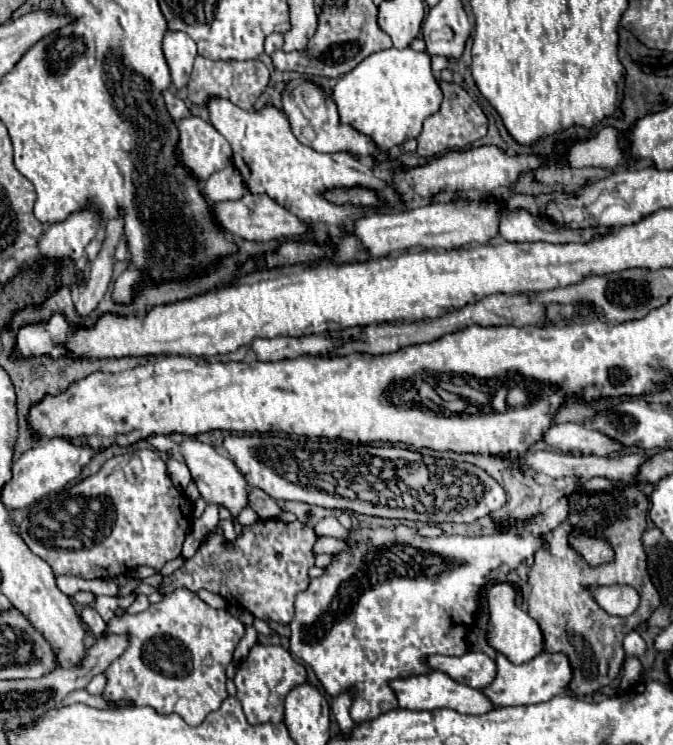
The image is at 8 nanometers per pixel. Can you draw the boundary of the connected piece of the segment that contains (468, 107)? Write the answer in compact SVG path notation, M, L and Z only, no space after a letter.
M438 80L438 84L440 84L440 90L444 94L444 102L442 102L440 110L424 122L424 128L422 128L420 136L416 138L418 140L418 154L424 158L444 154L446 150L464 148L464 146L476 142L478 138L486 136L486 130L488 130L486 114L482 112L482 108L470 98L470 94L460 84L444 82L444 80Z

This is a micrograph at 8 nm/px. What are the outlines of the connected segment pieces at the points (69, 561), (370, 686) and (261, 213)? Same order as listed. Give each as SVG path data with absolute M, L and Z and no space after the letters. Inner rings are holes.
M140 449L126 456L110 458L96 474L50 496L50 500L32 504L30 514L18 530L26 546L46 560L56 576L72 574L84 580L116 578L120 574L128 574L136 566L160 570L166 562L180 556L182 542L190 530L190 502L172 484L166 462L154 450Z
M396 526L396 528L378 528L378 530L352 530L352 538L348 540L348 544L352 546L352 552L340 552L338 560L332 562L326 572L320 578L314 578L310 582L310 586L300 592L296 596L296 612L294 612L294 622L290 624L292 636L290 636L290 652L296 658L302 658L306 664L310 664L318 676L318 680L322 682L322 686L326 688L326 692L330 696L336 696L340 692L344 692L348 686L356 686L356 698L350 710L350 716L356 724L372 720L376 716L380 716L382 712L394 710L398 708L396 696L394 692L388 688L388 682L392 678L404 678L404 676L412 676L412 674L428 674L432 672L426 664L424 658L430 654L444 654L444 656L462 656L468 646L464 640L466 630L452 630L452 626L456 624L472 624L474 618L474 594L478 594L486 584L490 582L504 582L506 574L514 572L518 568L518 564L522 560L528 560L536 554L536 550L540 550L544 546L544 538L536 536L536 534L528 534L528 536L520 536L520 534L490 534L490 536L478 536L478 538L470 538L470 536L438 536L438 538L420 538L414 530L406 528L406 526Z
M246 192L242 198L238 198L234 202L218 202L212 206L212 214L224 232L230 232L244 240L268 242L268 240L276 240L276 238L296 238L306 232L306 224L298 216L294 216L286 208L278 206L266 194Z

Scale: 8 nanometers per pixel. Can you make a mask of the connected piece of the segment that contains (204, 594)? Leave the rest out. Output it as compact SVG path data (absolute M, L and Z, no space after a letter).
M205 589L199 590L197 594L204 602L215 609L227 609L229 606L228 602L224 600L224 598L217 594L208 592Z

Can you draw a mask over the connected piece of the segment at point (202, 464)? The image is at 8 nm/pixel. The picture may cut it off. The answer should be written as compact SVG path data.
M196 440L182 442L180 450L200 494L208 500L208 504L216 500L240 498L246 500L248 506L248 488L244 476L230 458L218 454L210 444Z

